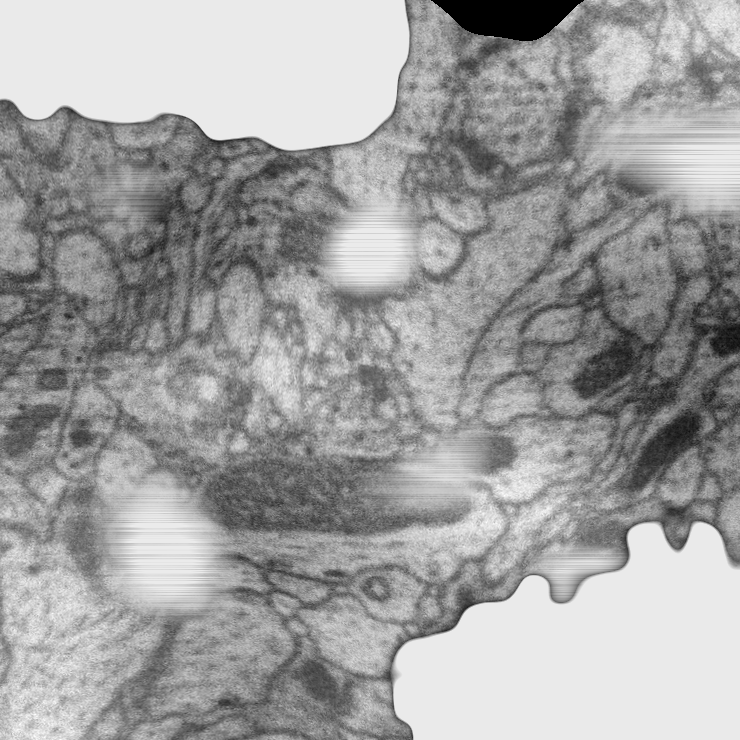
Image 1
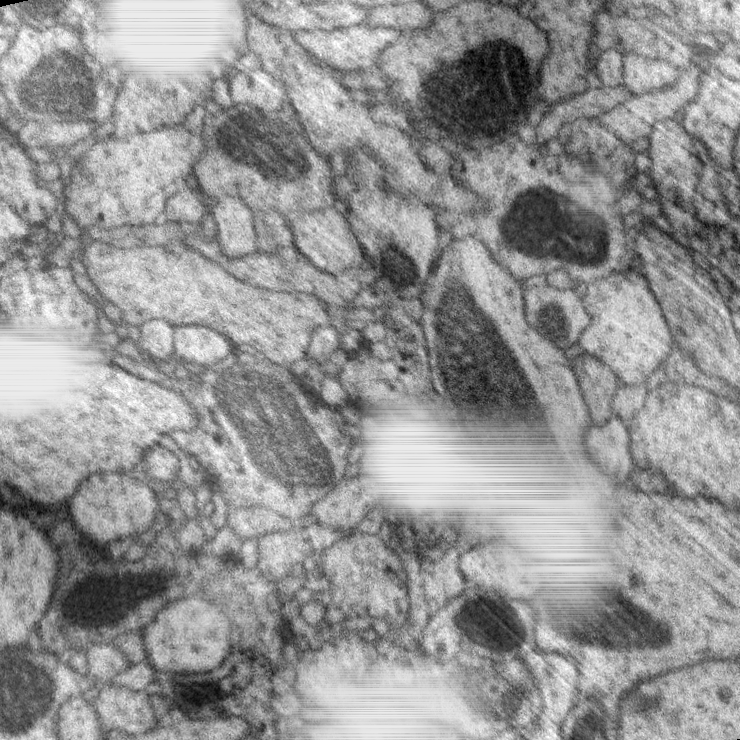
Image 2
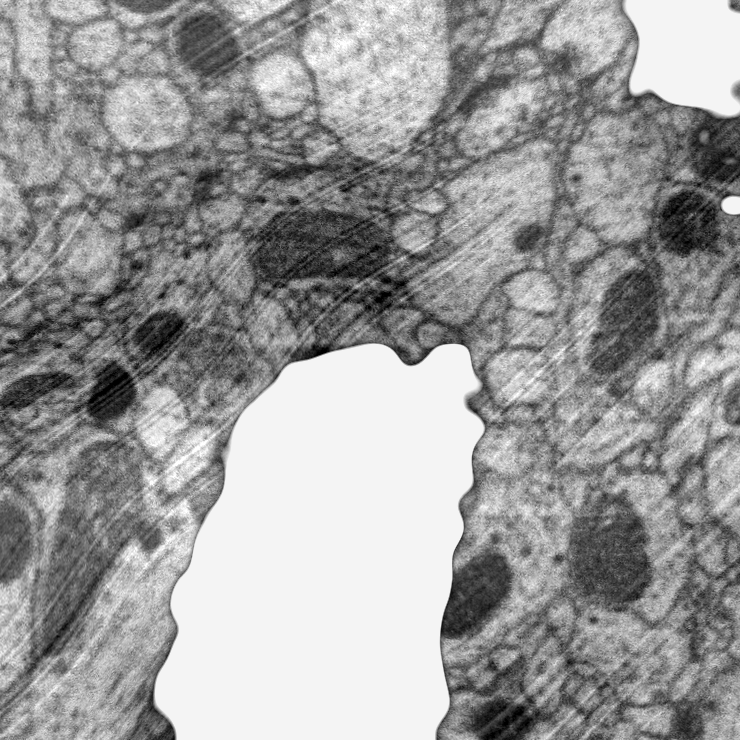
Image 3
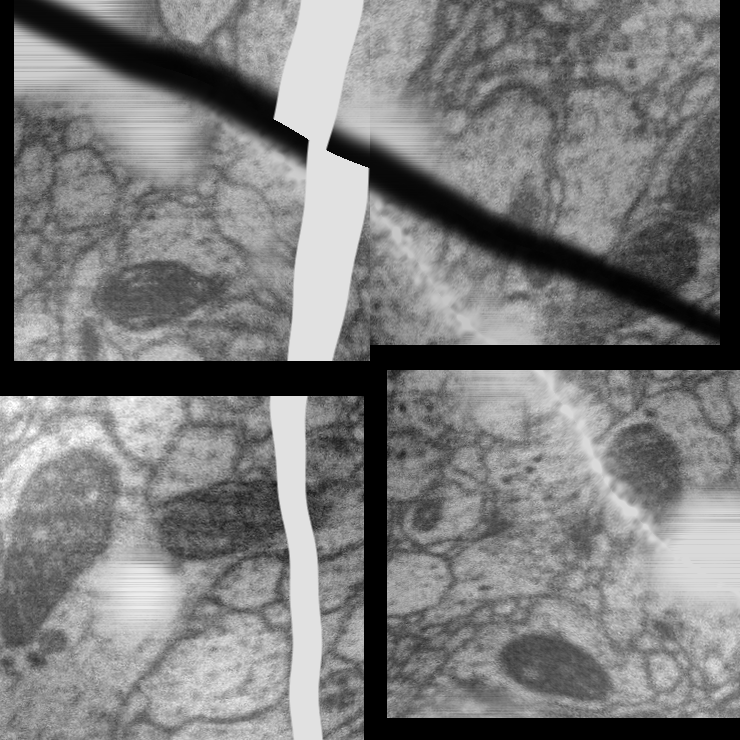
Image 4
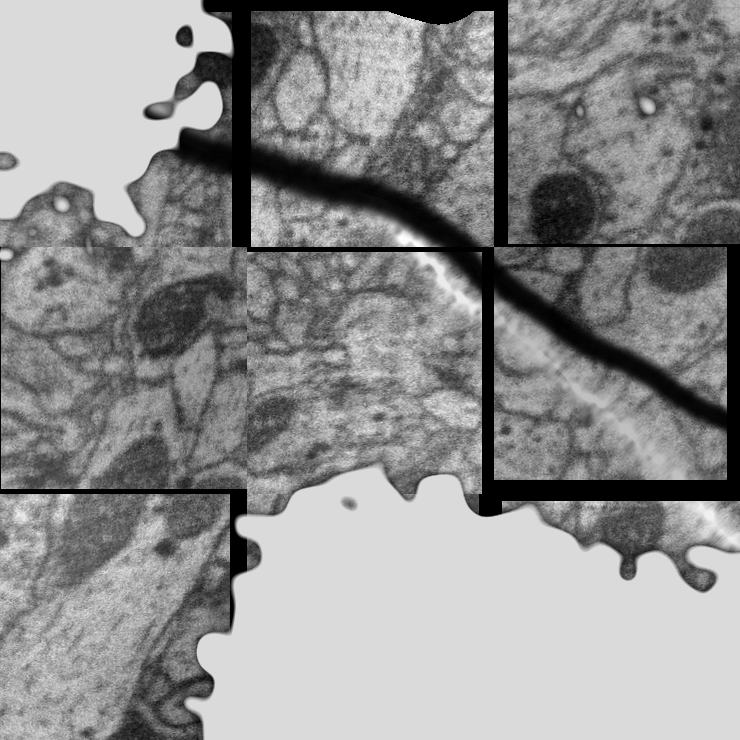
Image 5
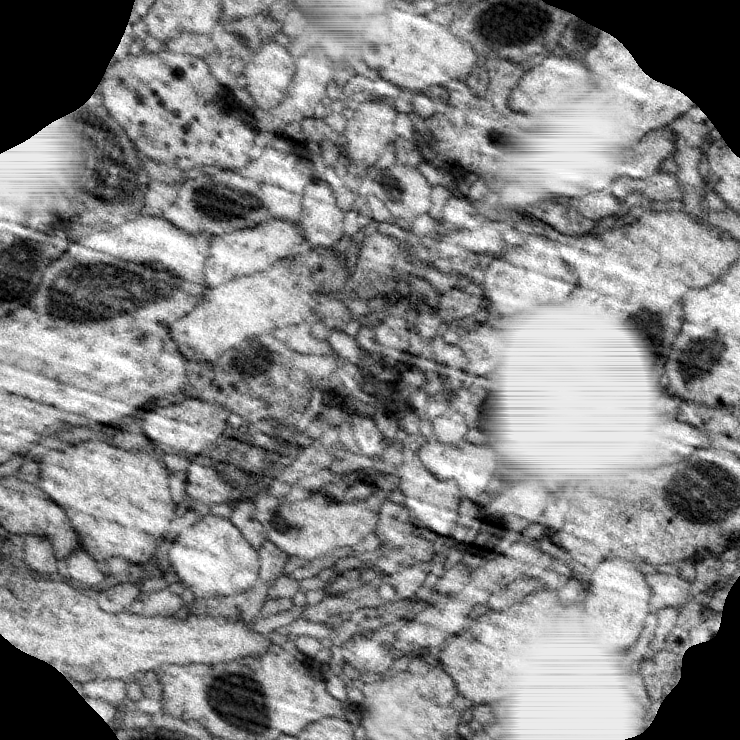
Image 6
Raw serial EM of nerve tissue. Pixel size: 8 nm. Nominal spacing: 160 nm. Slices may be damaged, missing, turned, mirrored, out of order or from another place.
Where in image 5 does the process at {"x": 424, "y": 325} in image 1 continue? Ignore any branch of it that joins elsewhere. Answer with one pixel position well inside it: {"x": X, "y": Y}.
{"x": 525, "y": 217}

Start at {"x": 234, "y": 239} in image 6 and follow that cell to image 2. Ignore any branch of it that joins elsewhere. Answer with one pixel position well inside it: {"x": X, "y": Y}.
{"x": 498, "y": 566}

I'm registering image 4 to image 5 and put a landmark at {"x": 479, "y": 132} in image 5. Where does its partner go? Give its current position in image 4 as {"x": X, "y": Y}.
{"x": 492, "y": 77}

